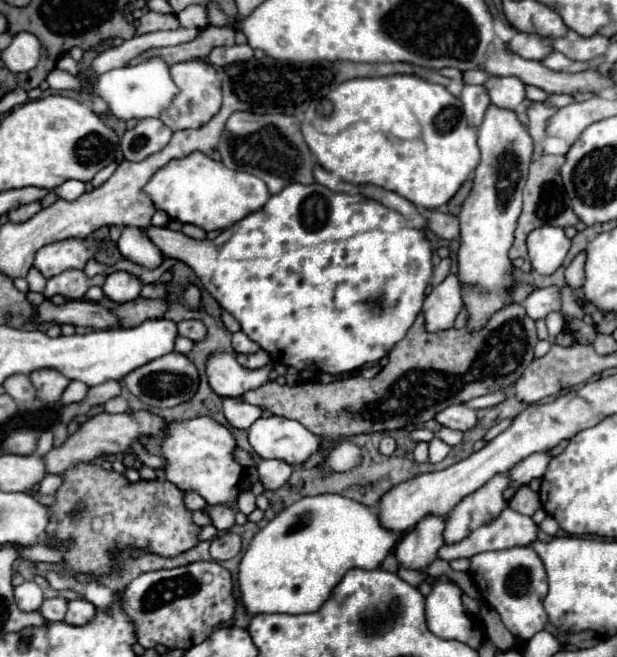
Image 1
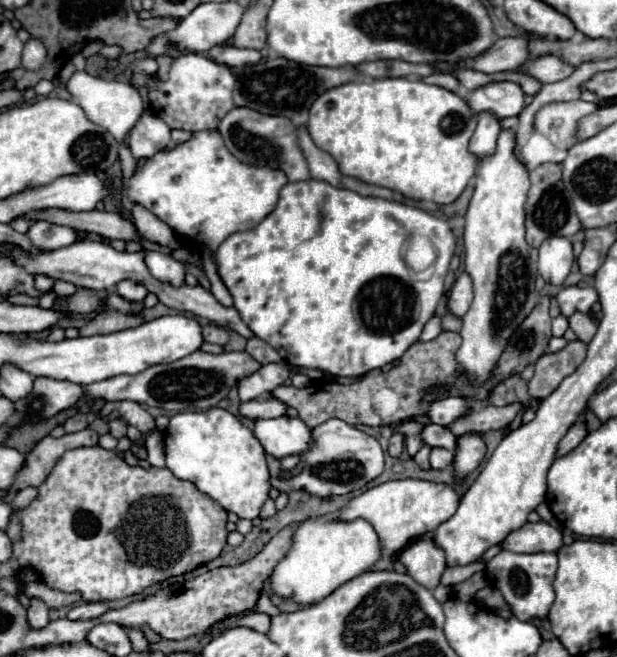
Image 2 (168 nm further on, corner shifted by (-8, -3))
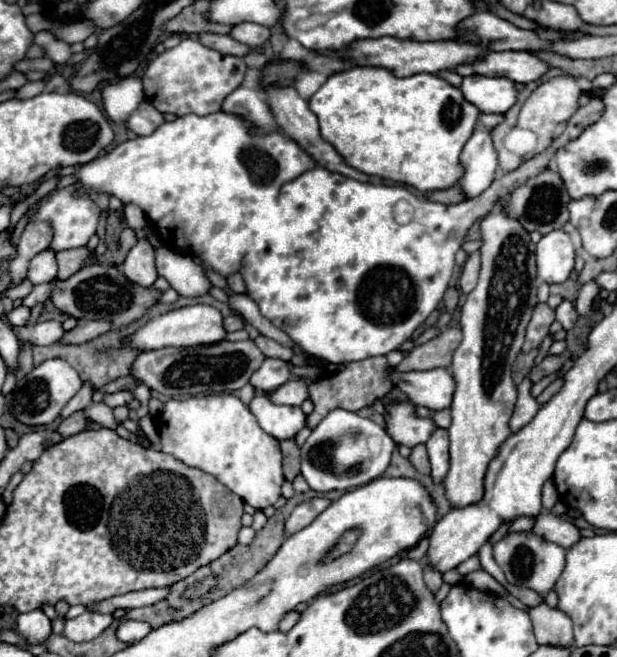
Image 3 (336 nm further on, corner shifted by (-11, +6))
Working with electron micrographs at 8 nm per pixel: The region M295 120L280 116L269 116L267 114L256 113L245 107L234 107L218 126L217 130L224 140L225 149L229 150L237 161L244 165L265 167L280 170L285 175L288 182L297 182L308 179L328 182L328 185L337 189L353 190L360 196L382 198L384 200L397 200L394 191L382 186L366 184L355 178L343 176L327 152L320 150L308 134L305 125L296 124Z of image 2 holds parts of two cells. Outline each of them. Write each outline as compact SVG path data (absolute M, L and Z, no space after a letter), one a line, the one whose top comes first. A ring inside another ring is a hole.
M234 107L218 126L217 130L224 140L225 149L229 150L237 161L244 165L280 170L288 182L311 179L307 158L299 143L299 126L295 120L280 116L256 113L245 107Z
M305 125L299 126L299 143L307 158L311 179L328 182L328 185L335 186L337 189L353 190L364 197L397 200L397 194L388 188L366 184L366 182L361 182L355 178L343 176L335 160L327 152L314 145Z

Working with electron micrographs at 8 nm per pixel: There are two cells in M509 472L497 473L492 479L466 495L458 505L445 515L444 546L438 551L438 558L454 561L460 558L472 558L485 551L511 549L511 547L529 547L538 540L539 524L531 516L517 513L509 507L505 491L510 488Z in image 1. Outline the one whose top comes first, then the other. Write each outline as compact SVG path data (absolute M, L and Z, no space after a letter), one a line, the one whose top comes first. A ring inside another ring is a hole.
M509 472L497 473L480 489L466 495L448 515L445 515L445 545L460 543L478 527L488 525L497 519L500 512L509 507L505 491L510 488L510 484Z
M510 507L504 508L497 519L472 531L466 539L453 545L445 545L438 551L438 558L454 561L472 558L485 551L529 547L538 540L539 524L531 516L517 513Z

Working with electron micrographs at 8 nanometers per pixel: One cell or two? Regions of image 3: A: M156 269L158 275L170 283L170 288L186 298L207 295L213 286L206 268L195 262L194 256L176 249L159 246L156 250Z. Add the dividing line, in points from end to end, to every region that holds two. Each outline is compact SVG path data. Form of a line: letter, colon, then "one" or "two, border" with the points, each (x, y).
A: one

